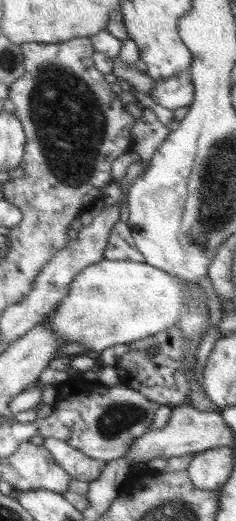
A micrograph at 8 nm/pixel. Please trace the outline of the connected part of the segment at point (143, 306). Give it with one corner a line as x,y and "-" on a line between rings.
102,259
82,269
79,275
69,284
68,295
64,296
56,307
46,315
50,331
64,342
78,343
92,352
104,352
107,348
126,343
137,343
162,330
177,326
180,318
188,308
188,292
185,284
180,284
172,275
149,265
144,261
138,263
130,260

